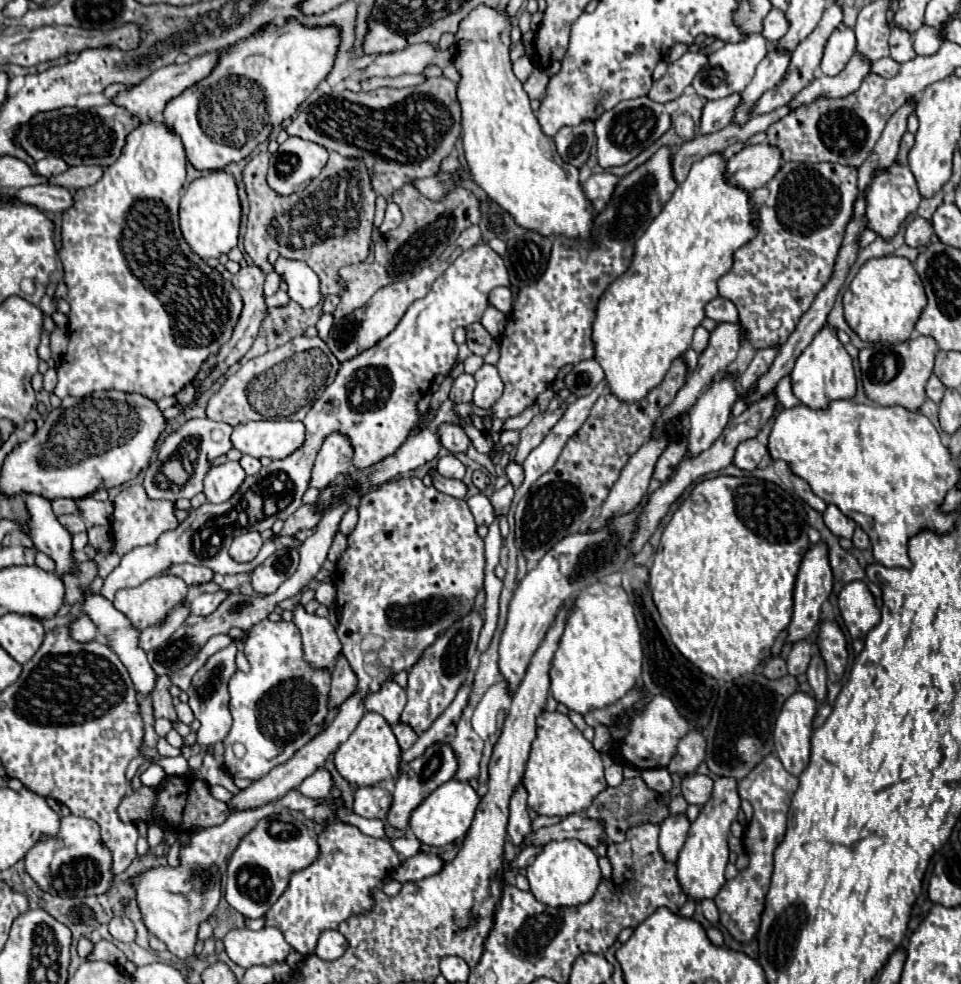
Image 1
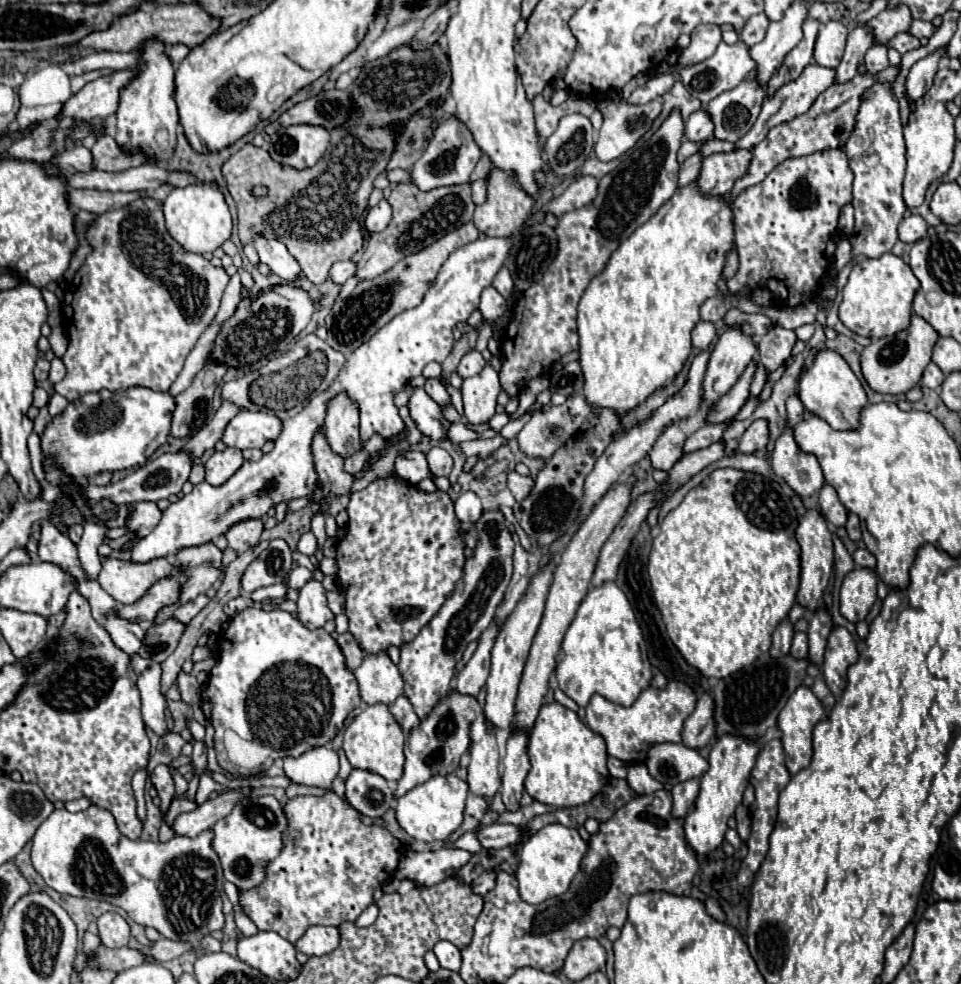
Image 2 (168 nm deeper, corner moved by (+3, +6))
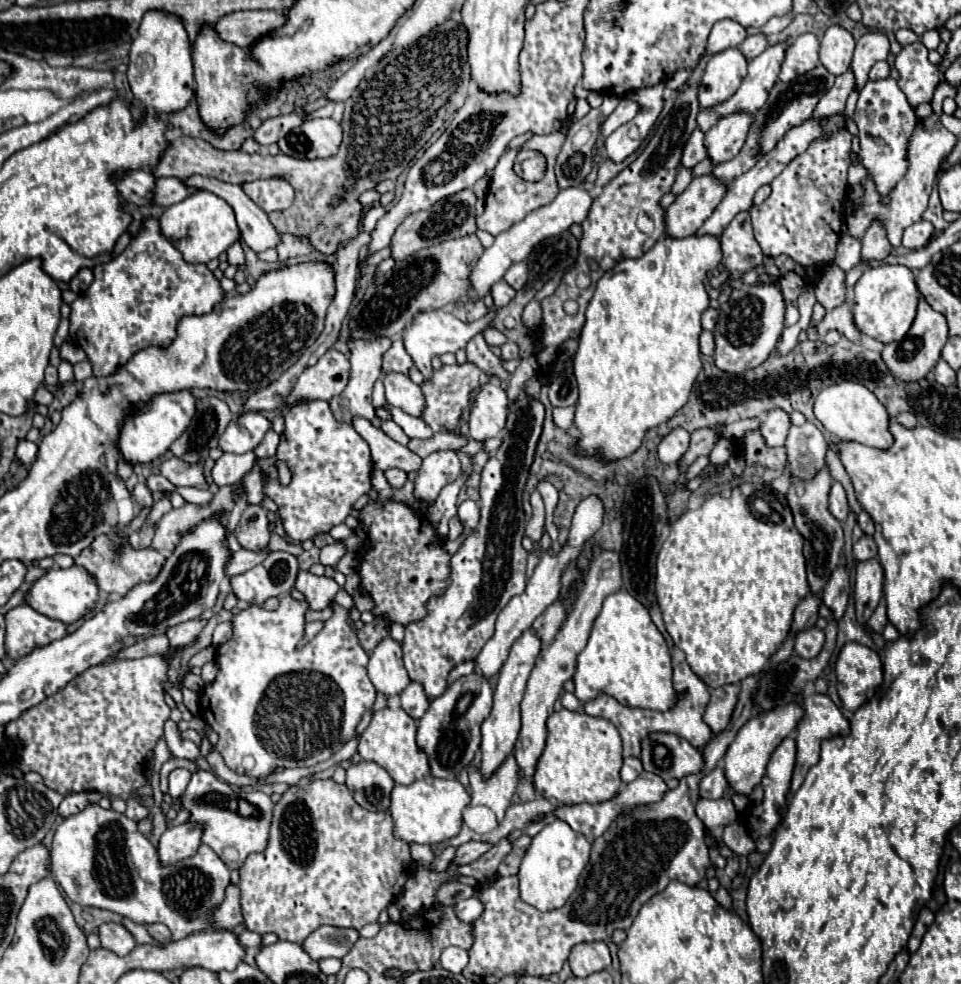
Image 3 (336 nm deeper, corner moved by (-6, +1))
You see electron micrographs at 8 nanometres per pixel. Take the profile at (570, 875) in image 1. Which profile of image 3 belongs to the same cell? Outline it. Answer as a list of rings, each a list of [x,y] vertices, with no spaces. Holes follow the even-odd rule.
[[[553,821],[547,823],[531,841],[521,867],[519,867],[519,893],[521,899],[539,911],[551,911],[557,907],[563,907],[565,901],[571,897],[571,893],[577,887],[579,875],[589,863],[589,851],[591,843],[573,831],[567,823],[563,821]]]

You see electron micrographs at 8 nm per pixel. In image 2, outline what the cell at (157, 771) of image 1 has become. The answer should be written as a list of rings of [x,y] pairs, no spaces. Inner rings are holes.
[[[160,764],[152,770],[150,774],[150,780],[154,784],[154,788],[158,790],[158,796],[160,796],[160,812],[162,816],[167,814],[170,802],[174,798],[174,780],[170,776],[170,768],[166,764]]]

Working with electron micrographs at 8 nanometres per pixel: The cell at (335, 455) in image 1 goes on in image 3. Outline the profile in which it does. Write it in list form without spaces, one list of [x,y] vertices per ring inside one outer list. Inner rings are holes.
[[[347,337],[345,343],[351,351],[349,353],[351,379],[349,379],[349,385],[343,391],[343,395],[337,395],[335,399],[331,399],[329,405],[333,409],[333,415],[339,421],[345,421],[345,423],[351,423],[351,419],[355,415],[363,415],[365,419],[373,419],[375,409],[371,407],[371,391],[373,391],[375,381],[381,377],[381,359],[383,359],[383,353],[391,347],[393,337],[379,337],[379,339],[353,339],[353,337]]]

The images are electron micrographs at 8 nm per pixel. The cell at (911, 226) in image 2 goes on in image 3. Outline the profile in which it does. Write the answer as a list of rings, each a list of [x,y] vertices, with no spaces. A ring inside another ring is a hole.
[[[917,221],[913,225],[909,225],[905,231],[903,231],[903,247],[907,249],[921,249],[927,245],[929,237],[933,235],[933,225],[929,221]]]

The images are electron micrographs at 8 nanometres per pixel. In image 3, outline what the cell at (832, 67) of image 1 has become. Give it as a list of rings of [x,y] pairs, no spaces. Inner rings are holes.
[[[831,25],[821,39],[819,61],[825,65],[829,73],[841,75],[849,71],[853,49],[855,49],[855,39],[851,37],[851,33],[839,25]]]

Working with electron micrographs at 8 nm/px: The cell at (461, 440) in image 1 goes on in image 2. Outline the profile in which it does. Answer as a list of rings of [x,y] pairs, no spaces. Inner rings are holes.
[[[416,388],[408,402],[410,416],[416,422],[418,430],[430,440],[448,440],[446,432],[452,426],[450,420],[442,414],[442,408],[424,392],[424,388]]]

